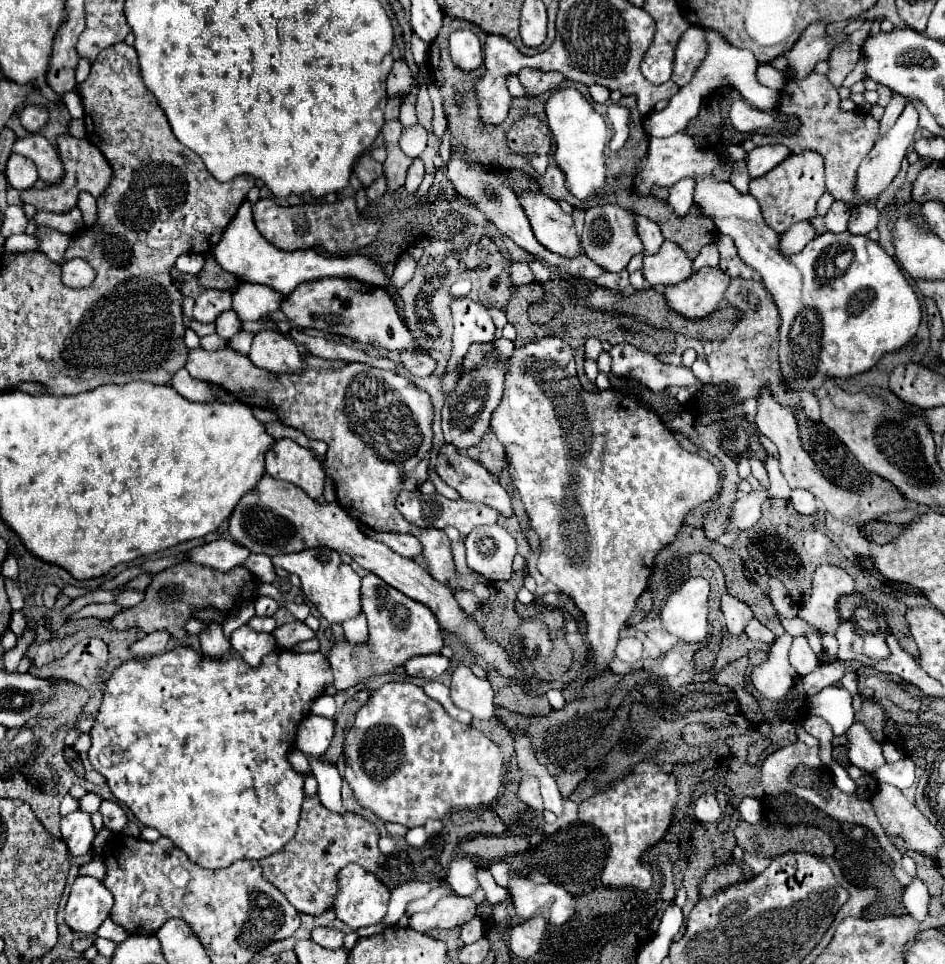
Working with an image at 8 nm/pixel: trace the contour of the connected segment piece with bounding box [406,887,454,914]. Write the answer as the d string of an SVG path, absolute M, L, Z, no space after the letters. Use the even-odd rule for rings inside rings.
M444 887L434 888L424 898L417 899L411 902L406 909L406 914L414 914L418 911L431 910L440 898L442 898L443 896L449 896L453 894L454 892L448 888Z

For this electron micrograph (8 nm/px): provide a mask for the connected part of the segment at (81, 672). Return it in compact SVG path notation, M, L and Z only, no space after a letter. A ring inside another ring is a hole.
M81 639L63 659L59 659L57 663L49 663L49 665L43 665L43 667L35 667L31 665L29 671L41 675L41 677L49 677L49 669L53 669L53 677L63 677L63 679L71 679L73 683L77 685L83 685L89 693L91 693L91 699L89 703L85 705L83 713L80 713L77 717L75 728L80 733L86 733L91 730L95 722L95 715L99 711L99 703L103 701L103 675L105 675L105 667L107 667L107 659L109 659L109 651L107 651L107 645L101 641L101 639Z

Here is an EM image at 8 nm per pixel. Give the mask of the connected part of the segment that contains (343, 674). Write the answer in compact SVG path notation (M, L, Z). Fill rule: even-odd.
M375 573L363 577L361 587L361 607L369 623L369 645L367 647L353 647L347 641L337 643L329 651L329 663L335 675L333 687L335 691L343 691L347 687L357 685L359 681L371 675L391 673L393 667L403 665L407 659L417 655L439 653L443 647L443 637L439 623L429 607L417 603L403 595L401 591L393 589L391 585L383 583Z

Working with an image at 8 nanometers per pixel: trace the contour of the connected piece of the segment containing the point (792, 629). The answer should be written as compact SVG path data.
M781 619L781 623L783 623L783 627L785 627L785 631L787 633L791 633L793 637L797 637L797 635L807 635L807 633L815 633L817 637L825 637L827 633L823 633L823 631L819 631L815 625L809 625L807 621L803 621L803 619L793 619L793 621L789 621L789 619Z

